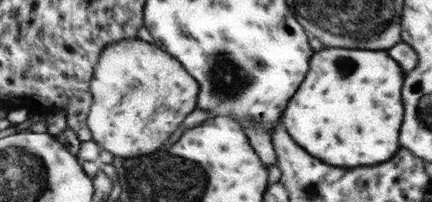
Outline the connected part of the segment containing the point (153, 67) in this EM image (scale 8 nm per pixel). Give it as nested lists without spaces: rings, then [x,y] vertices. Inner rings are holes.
[[[138,39],[111,43],[104,51],[92,91],[96,91],[96,107],[91,107],[87,123],[92,139],[114,156],[133,158],[146,155],[164,145],[180,127],[190,111],[196,109],[198,83],[184,67],[155,44]]]

